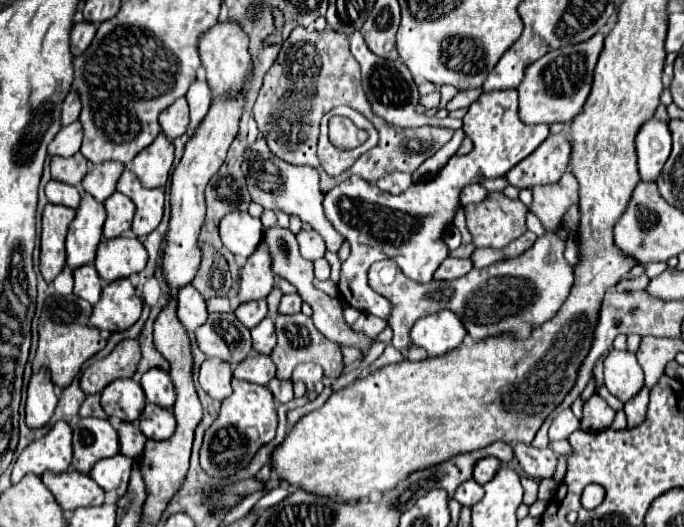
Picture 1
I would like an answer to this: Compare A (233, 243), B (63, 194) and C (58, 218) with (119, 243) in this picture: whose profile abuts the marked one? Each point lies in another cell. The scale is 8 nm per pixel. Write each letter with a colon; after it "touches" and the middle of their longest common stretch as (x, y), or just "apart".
A: apart
B: apart
C: apart

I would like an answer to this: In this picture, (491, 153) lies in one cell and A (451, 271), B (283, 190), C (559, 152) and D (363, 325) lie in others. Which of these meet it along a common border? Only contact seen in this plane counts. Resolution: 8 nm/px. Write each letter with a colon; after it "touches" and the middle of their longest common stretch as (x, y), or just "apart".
A: touches (439, 266)
B: touches (329, 221)
C: touches (529, 154)
D: touches (376, 316)

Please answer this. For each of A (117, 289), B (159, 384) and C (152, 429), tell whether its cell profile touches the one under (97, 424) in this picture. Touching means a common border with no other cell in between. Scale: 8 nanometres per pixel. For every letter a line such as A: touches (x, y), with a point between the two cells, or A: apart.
A: apart
B: apart
C: apart

